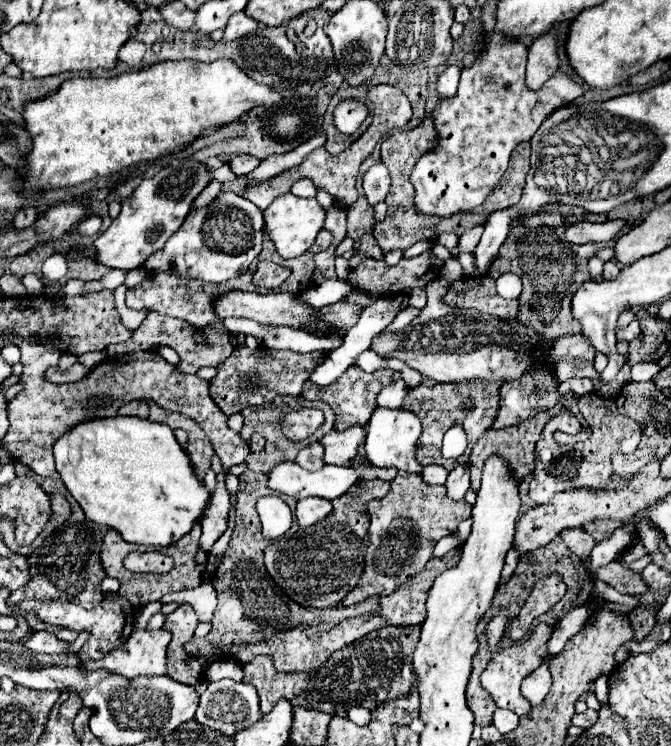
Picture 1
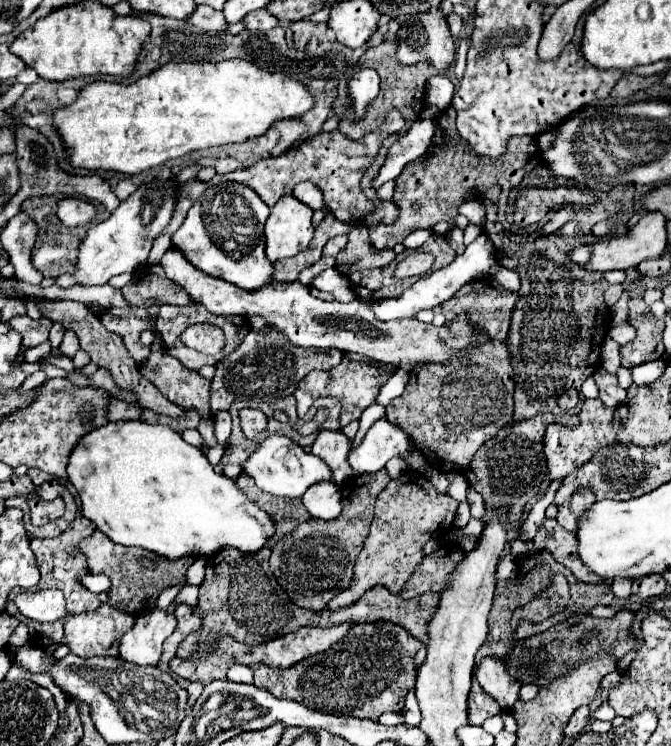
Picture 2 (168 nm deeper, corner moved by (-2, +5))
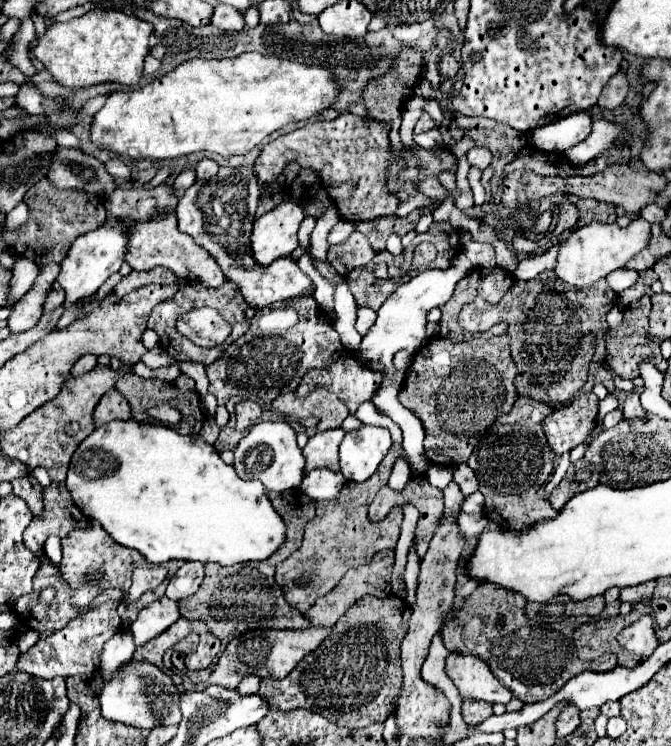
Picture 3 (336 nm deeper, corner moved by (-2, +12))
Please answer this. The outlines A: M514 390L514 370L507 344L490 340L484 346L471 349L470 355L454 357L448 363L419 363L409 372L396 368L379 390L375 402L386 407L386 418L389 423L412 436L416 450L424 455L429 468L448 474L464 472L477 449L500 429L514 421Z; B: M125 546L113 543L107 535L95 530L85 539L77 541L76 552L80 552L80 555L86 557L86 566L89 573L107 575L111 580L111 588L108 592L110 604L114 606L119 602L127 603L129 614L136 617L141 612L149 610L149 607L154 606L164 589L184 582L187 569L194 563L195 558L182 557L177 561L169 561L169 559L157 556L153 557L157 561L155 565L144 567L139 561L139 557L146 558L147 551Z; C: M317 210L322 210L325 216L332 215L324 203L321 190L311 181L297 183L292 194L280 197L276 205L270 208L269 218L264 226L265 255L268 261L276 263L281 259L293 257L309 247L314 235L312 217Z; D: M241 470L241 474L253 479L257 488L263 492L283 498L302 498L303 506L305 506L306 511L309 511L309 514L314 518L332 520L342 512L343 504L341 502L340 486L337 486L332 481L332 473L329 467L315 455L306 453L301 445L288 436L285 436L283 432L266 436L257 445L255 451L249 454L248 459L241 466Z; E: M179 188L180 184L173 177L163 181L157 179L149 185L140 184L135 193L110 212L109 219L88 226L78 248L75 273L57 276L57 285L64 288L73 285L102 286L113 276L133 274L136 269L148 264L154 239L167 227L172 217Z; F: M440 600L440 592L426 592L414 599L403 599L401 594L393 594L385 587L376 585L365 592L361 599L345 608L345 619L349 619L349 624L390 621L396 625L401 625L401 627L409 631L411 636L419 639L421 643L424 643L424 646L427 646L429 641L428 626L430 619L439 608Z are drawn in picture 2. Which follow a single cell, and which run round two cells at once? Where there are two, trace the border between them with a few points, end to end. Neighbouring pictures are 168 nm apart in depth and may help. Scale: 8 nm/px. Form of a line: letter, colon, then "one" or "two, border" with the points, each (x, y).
A: two, border (408, 372), (407, 382), (403, 391), (386, 408)
B: one
C: two, border (292, 193), (298, 200), (303, 201), (314, 211)
D: two, border (331, 480), (326, 479), (315, 482), (302, 497)
E: one
F: one

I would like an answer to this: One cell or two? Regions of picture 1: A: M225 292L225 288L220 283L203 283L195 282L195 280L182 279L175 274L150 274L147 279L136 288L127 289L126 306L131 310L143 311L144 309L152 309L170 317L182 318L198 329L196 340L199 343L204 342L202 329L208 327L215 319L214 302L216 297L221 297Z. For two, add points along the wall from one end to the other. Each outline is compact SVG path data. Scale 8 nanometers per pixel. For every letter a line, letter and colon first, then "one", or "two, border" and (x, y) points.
A: one

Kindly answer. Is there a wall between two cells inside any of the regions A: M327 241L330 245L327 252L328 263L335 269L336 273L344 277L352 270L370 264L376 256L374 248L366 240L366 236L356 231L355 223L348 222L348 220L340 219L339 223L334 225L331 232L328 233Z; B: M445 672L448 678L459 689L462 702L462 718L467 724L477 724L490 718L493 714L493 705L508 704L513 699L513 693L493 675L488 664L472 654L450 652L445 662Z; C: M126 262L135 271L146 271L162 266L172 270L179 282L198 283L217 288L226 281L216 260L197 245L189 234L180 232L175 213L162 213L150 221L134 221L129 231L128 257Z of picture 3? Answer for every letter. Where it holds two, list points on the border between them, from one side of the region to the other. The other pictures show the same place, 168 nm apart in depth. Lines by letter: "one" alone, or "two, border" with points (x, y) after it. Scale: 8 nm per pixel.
A: two, border (355, 231), (341, 243), (330, 246)
B: two, border (463, 699), (483, 699), (492, 705)
C: one

